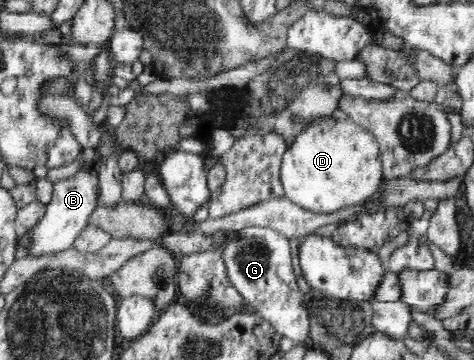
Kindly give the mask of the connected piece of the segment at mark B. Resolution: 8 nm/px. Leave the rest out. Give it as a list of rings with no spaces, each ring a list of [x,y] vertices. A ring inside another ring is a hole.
[[[95,164],[77,172],[75,176],[59,180],[53,185],[52,198],[46,205],[47,210],[42,220],[33,228],[33,246],[27,250],[29,255],[53,254],[57,251],[73,248],[75,239],[88,226],[91,214],[100,205],[99,170]]]

